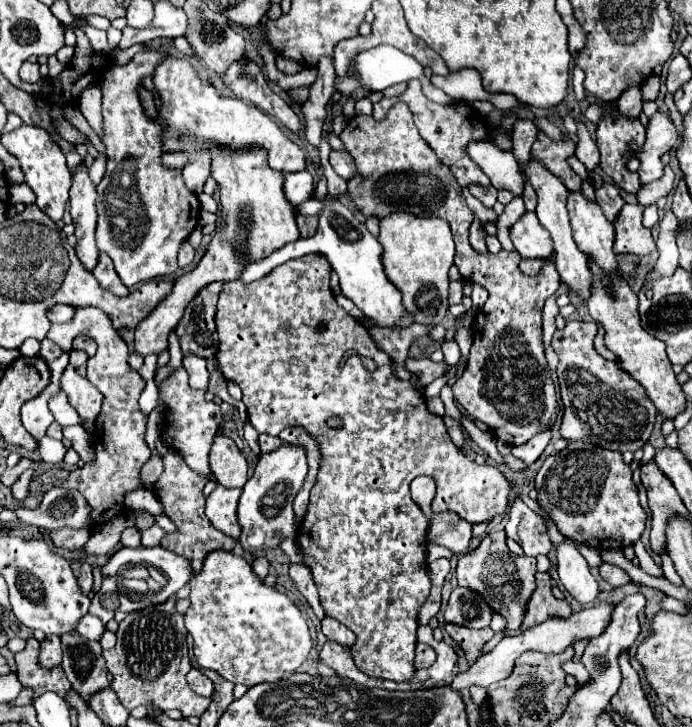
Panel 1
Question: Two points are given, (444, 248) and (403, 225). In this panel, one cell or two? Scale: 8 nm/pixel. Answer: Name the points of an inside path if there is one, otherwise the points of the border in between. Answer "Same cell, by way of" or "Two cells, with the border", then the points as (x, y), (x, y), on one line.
Same cell, by way of (421, 241)

